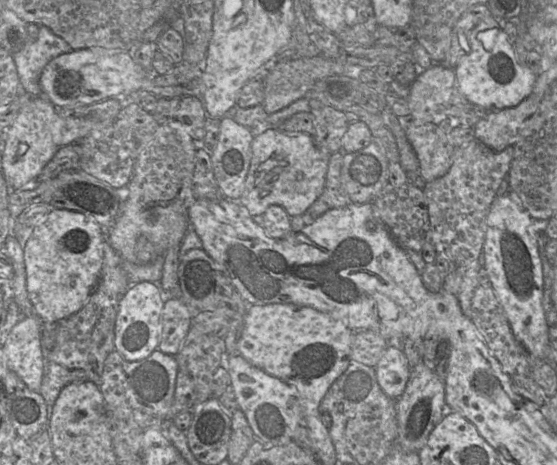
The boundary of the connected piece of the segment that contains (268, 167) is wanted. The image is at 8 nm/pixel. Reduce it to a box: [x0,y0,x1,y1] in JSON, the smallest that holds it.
[240,128,330,217]

